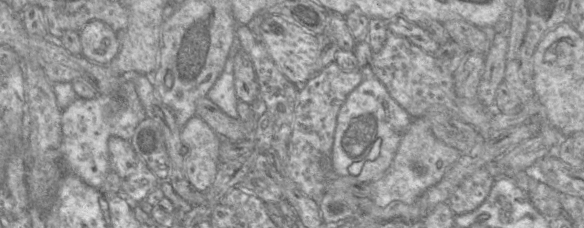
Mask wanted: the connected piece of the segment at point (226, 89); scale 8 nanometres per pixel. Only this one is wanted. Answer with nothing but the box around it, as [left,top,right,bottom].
[206,37,240,118]

